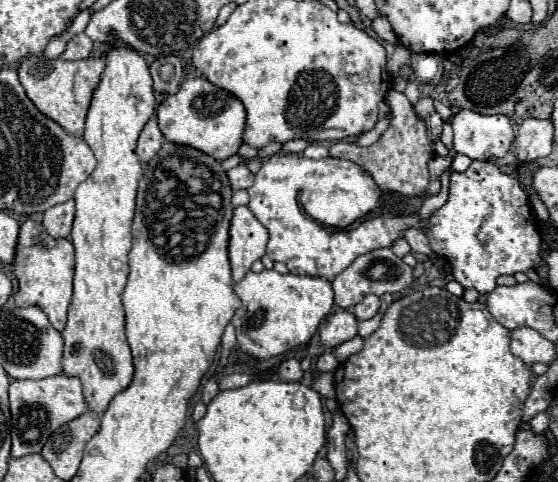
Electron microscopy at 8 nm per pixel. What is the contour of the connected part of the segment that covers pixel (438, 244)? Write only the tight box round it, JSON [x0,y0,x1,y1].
[427,160,541,294]

